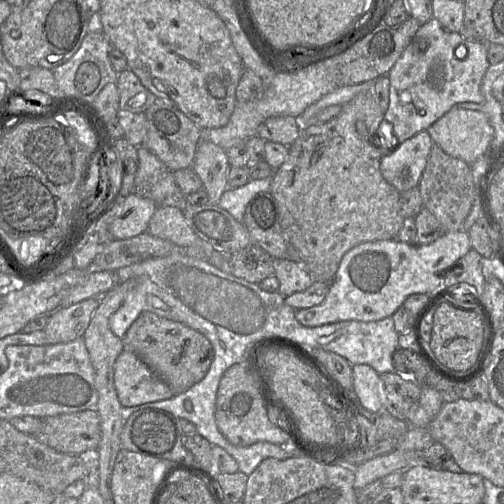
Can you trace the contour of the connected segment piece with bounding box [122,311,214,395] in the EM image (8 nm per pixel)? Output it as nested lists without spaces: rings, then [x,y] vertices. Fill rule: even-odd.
[[[144,311],[132,323],[123,338],[124,348],[136,354],[178,395],[206,375],[214,357],[210,341],[198,331],[176,321]]]

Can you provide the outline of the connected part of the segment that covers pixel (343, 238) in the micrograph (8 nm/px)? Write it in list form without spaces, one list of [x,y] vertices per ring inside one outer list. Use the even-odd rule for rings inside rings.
[[[373,86],[366,92],[359,93],[351,101],[342,105],[342,110],[335,118],[324,123],[302,125],[300,135],[296,141],[288,146],[289,154],[285,162],[272,175],[270,192],[277,201],[282,231],[291,245],[298,251],[301,264],[308,270],[315,280],[324,282],[330,286],[336,276],[343,256],[355,246],[364,242],[397,239],[397,235],[403,225],[404,217],[400,205],[400,192],[389,184],[381,174],[381,151],[372,144],[372,138],[376,135],[379,125],[384,120],[384,112],[373,97]]]

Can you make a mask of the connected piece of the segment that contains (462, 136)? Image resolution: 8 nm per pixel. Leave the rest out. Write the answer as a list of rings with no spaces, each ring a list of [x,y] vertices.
[[[457,108],[448,111],[427,131],[433,143],[468,165],[489,152],[494,137],[494,129],[486,114]]]

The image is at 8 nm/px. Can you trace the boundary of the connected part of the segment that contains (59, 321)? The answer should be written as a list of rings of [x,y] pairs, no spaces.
[[[89,298],[52,313],[44,329],[46,345],[67,343],[83,338],[98,304],[99,298]]]

